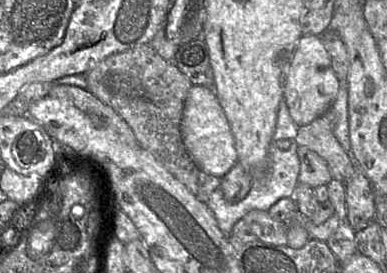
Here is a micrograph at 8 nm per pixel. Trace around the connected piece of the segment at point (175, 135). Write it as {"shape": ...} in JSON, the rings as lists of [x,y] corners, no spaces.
{"shape":[[[139,44],[96,63],[85,78],[87,89],[127,122],[139,145],[149,151],[198,200],[206,203],[211,193],[220,187],[221,179],[202,171],[183,143],[181,121],[192,84],[176,64],[162,58],[149,44]]]}

